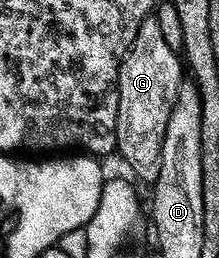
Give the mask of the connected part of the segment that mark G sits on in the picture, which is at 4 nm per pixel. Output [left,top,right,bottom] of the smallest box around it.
[115,17,183,184]

